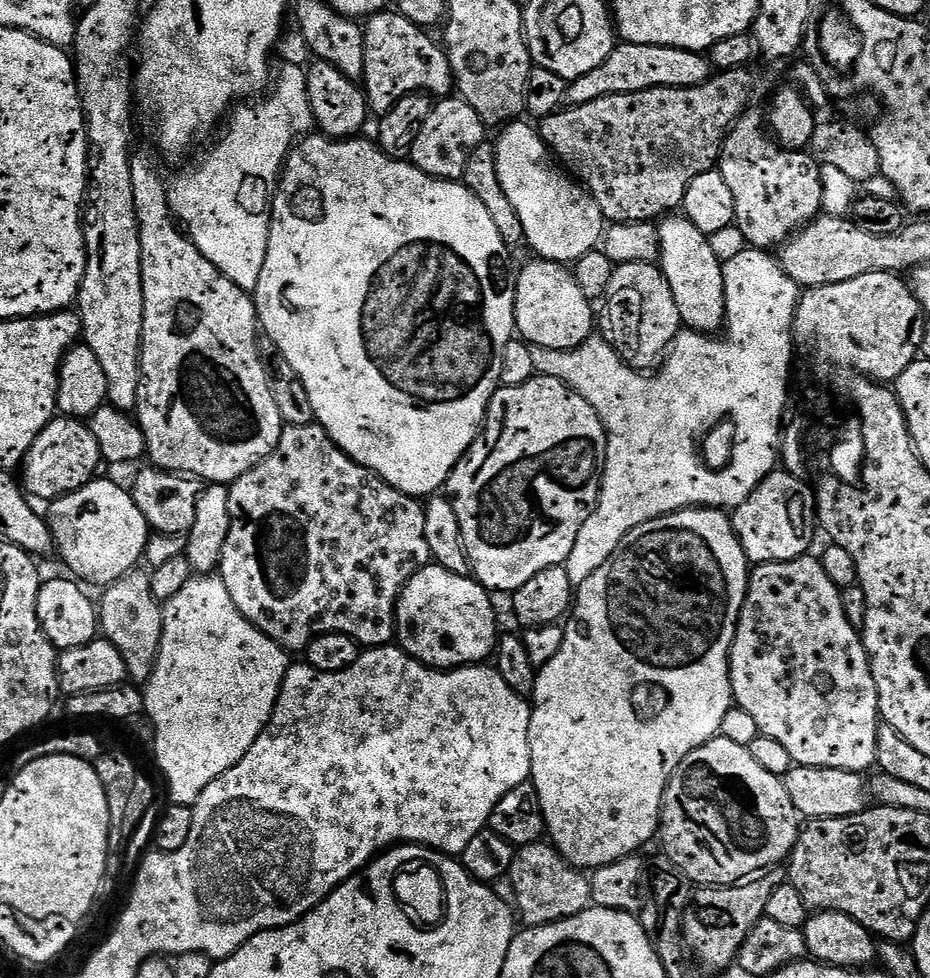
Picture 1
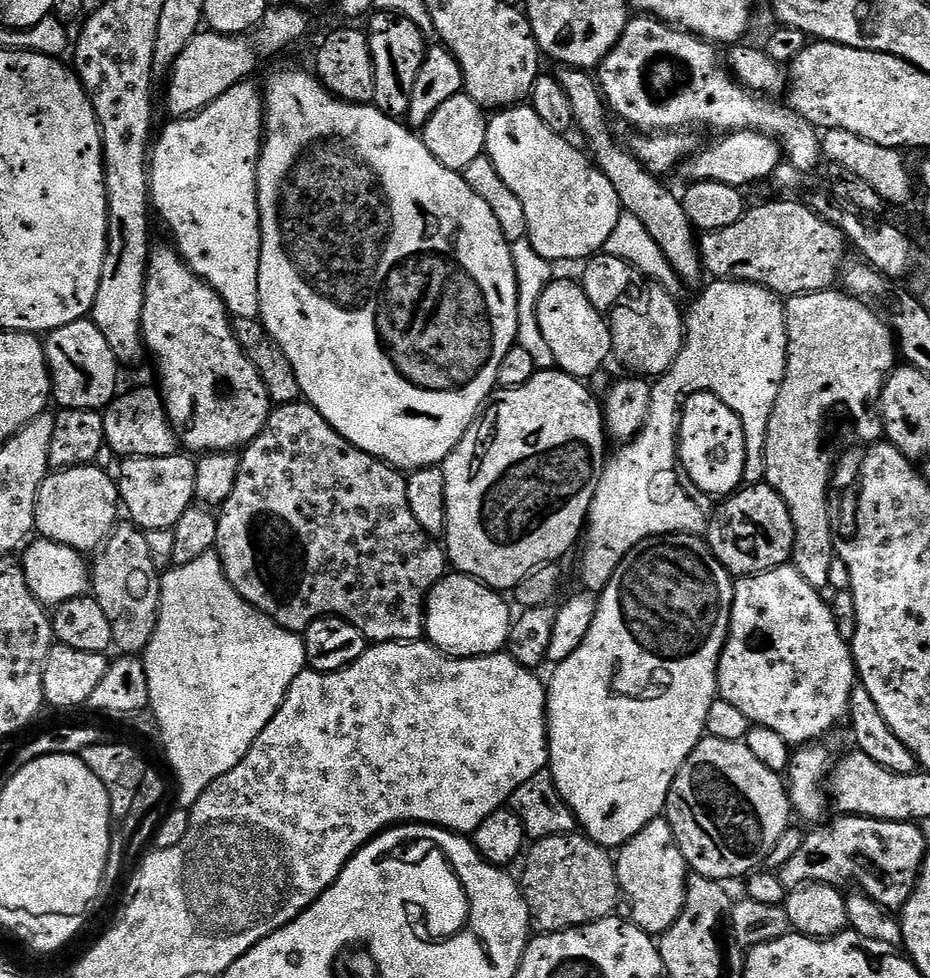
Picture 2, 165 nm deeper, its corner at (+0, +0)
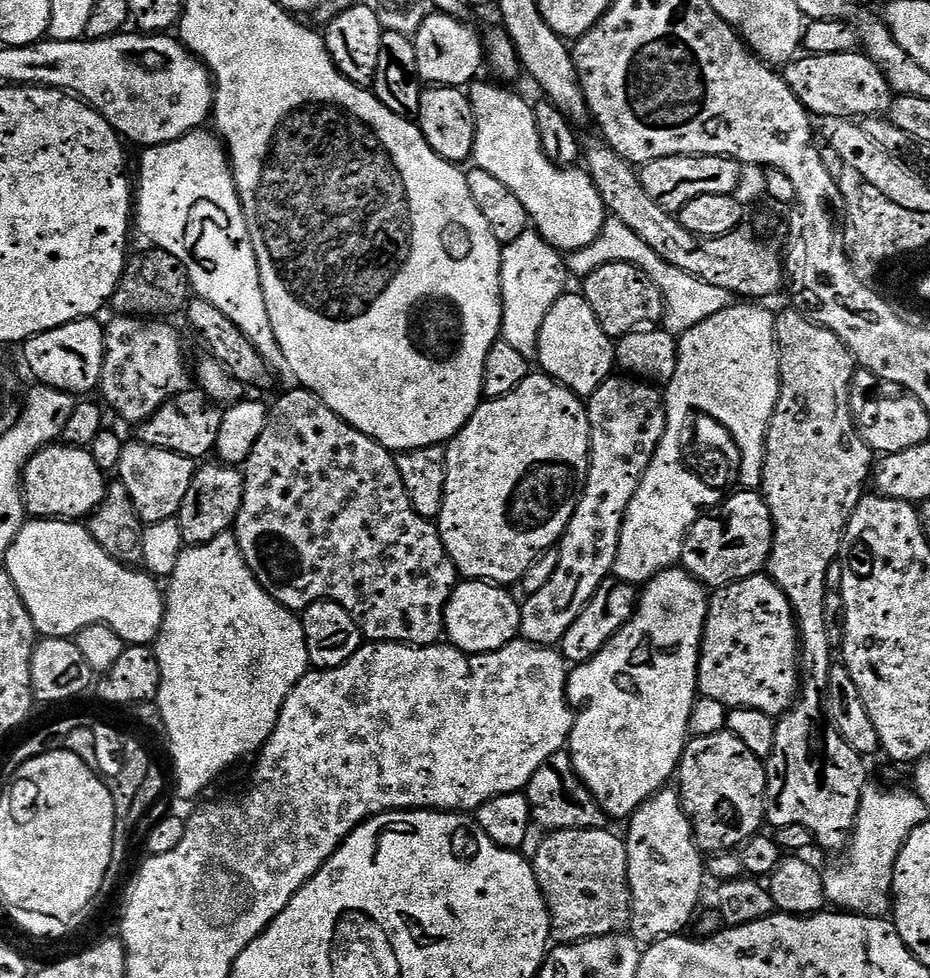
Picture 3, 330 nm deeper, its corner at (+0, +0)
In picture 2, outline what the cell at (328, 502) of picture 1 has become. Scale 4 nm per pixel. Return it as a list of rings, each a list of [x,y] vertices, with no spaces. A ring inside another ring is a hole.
[[[281,404],[269,411],[266,426],[243,449],[238,466],[238,482],[234,482],[230,498],[218,512],[215,555],[220,557],[230,586],[238,590],[242,599],[250,602],[250,606],[254,606],[286,630],[303,634],[318,618],[337,616],[358,626],[358,630],[362,630],[364,637],[372,644],[419,641],[425,635],[424,605],[428,602],[430,590],[446,575],[446,552],[441,545],[440,548],[436,545],[439,543],[428,536],[426,530],[422,530],[422,526],[418,526],[418,518],[414,518],[414,510],[410,510],[410,501],[406,498],[407,485],[405,473],[401,469],[393,468],[384,460],[358,450],[358,446],[342,438],[342,434],[338,434],[338,430],[334,430],[334,426],[330,426],[330,422],[322,418],[322,414],[313,404]]]

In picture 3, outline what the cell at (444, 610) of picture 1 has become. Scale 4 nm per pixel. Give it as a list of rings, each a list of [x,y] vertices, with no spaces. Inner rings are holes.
[[[464,580],[457,583],[444,611],[446,640],[465,654],[481,656],[483,652],[502,650],[517,639],[520,630],[520,604],[507,587],[486,580]]]

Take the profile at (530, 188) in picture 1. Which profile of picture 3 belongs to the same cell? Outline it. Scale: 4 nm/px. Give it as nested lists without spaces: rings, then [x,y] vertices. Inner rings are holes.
[[[473,83],[470,88],[476,123],[476,145],[472,147],[475,167],[494,174],[498,182],[504,183],[520,199],[528,211],[531,227],[547,244],[564,254],[590,246],[602,230],[606,209],[602,194],[598,194],[587,171],[575,172],[575,167],[552,164],[546,158],[531,103],[528,105],[522,97],[507,92],[504,89],[507,87],[499,83],[480,83]]]

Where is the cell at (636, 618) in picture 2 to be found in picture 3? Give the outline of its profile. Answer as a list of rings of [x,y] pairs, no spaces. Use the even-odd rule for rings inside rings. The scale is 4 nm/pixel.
[[[673,566],[667,568],[664,572],[659,572],[653,580],[649,580],[639,589],[636,612],[630,618],[630,622],[626,622],[626,626],[622,626],[622,630],[618,630],[618,634],[614,634],[614,638],[610,638],[610,642],[606,642],[606,646],[602,646],[602,650],[598,650],[598,654],[594,654],[592,660],[588,661],[587,664],[575,665],[569,671],[568,702],[576,713],[572,721],[572,733],[568,736],[566,751],[572,757],[572,765],[578,774],[578,778],[588,787],[590,794],[594,794],[598,806],[602,806],[602,810],[610,818],[616,818],[616,816],[631,817],[632,813],[641,808],[655,792],[660,791],[671,781],[668,780],[671,776],[673,779],[677,775],[680,755],[684,752],[684,745],[689,739],[690,710],[694,710],[694,702],[698,699],[700,643],[704,637],[709,599],[709,589],[700,581],[695,580],[689,572],[685,572],[683,567]]]

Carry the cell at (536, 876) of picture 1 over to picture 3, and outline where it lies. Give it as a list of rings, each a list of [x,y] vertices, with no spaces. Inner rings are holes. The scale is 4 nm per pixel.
[[[579,828],[578,830],[562,830],[561,832],[549,832],[545,835],[540,845],[537,856],[530,861],[536,881],[540,887],[540,893],[548,907],[548,913],[552,916],[551,939],[557,945],[579,944],[582,940],[593,940],[599,936],[615,936],[623,933],[632,923],[632,891],[628,885],[628,846],[623,839],[620,840],[608,828]]]

